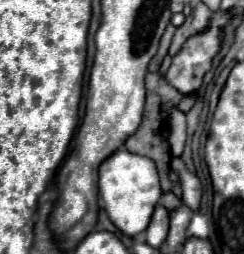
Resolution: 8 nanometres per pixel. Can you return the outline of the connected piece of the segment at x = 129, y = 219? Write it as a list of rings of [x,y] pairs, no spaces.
[[[126,148],[116,150],[110,158],[106,158],[100,164],[98,194],[104,200],[104,210],[112,220],[112,224],[126,236],[136,236],[138,232],[146,230],[150,216],[154,212],[154,206],[162,196],[156,164],[146,156],[128,152]]]

